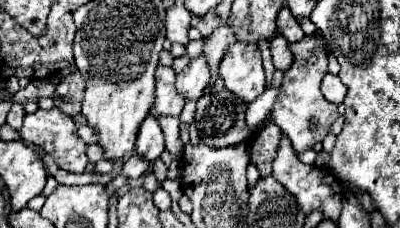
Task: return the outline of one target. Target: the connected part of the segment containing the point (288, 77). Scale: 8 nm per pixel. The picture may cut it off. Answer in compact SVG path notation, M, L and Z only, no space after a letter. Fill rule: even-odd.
M311 35L297 43L291 43L289 47L293 49L295 63L289 71L284 72L281 93L277 95L277 101L273 105L273 123L281 129L285 137L291 139L295 153L303 153L311 149L315 143L321 143L331 133L331 125L337 121L339 113L337 105L329 103L319 91L321 79L328 73L329 56L321 37Z

